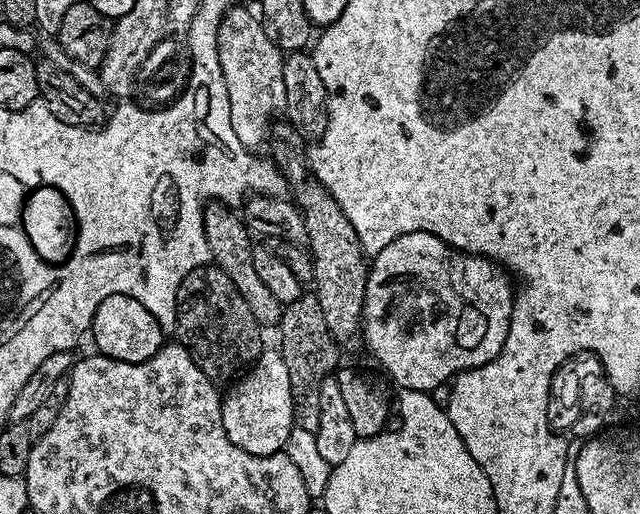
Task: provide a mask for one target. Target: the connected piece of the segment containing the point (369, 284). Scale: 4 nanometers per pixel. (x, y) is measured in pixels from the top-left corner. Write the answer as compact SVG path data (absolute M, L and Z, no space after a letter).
M408 232L397 238L396 240L392 240L392 244L388 244L388 248L384 248L381 250L379 254L373 255L372 261L368 266L368 273L366 275L366 295L364 296L364 312L362 313L362 336L364 339L365 349L370 349L372 353L374 353L374 358L379 362L380 365L383 366L384 369L390 373L390 378L395 382L395 387L404 389L404 390L425 390L427 392L431 392L436 389L438 385L444 385L449 383L451 379L459 374L463 374L465 370L475 370L476 368L480 368L484 364L488 364L493 358L498 355L504 348L504 340L508 336L508 328L510 327L510 321L512 320L512 308L514 307L514 296L516 293L515 287L512 285L510 287L510 282L512 283L512 278L509 273L503 267L493 263L489 258L484 258L480 254L463 254L460 250L453 250L451 246L447 246L444 240L440 240L436 236L432 236L428 232Z

